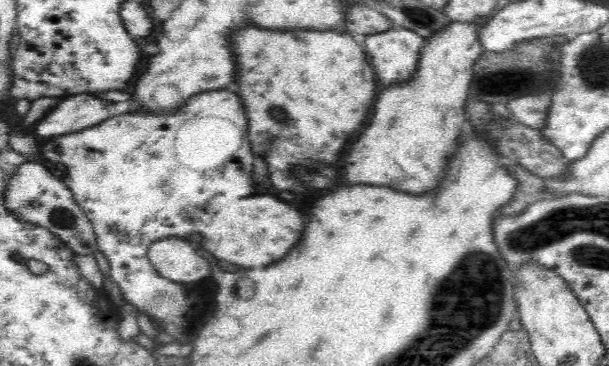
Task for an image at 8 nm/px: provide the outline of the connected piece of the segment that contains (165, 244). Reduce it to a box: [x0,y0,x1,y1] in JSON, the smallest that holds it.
[147,237,212,286]

